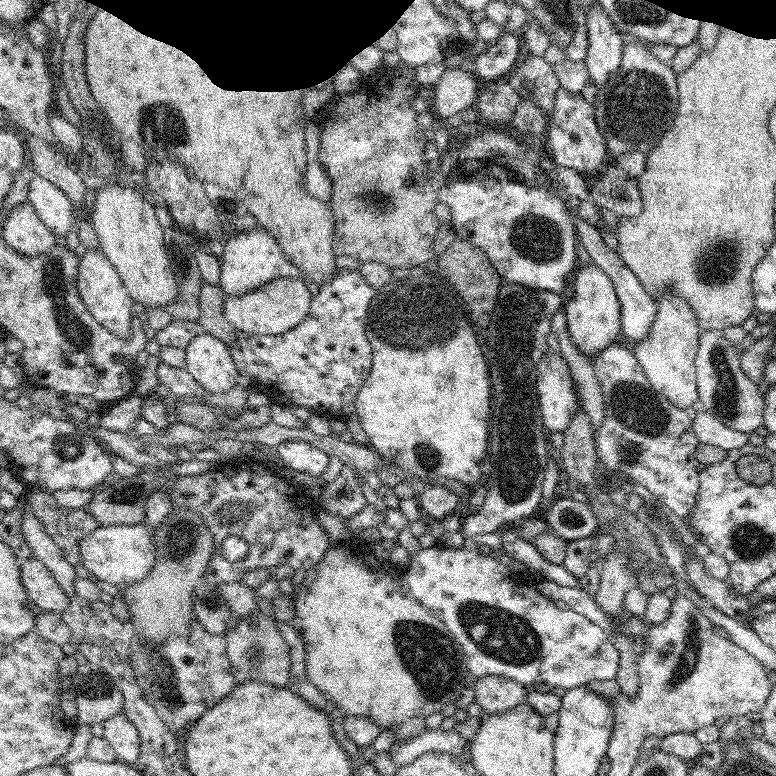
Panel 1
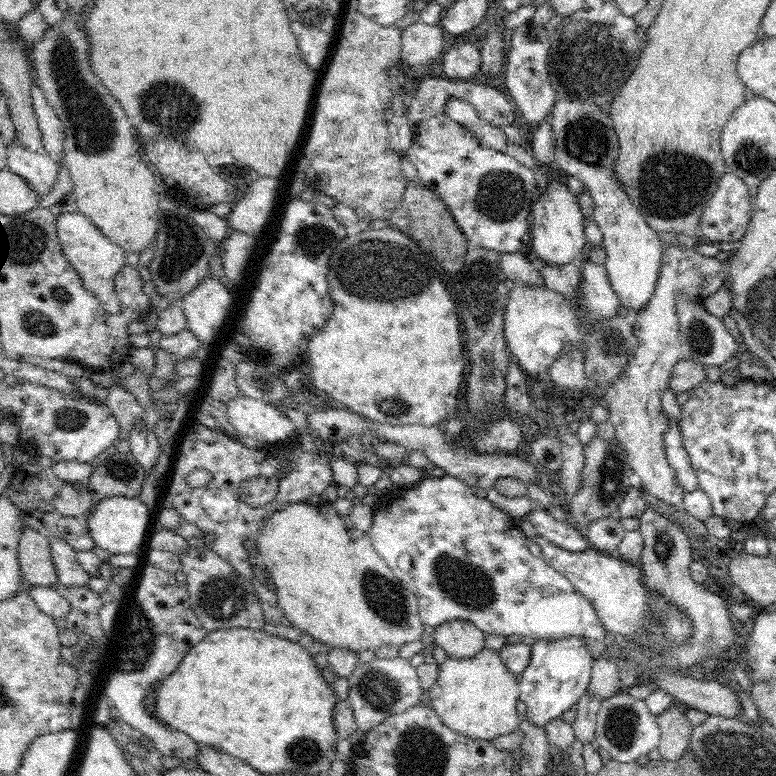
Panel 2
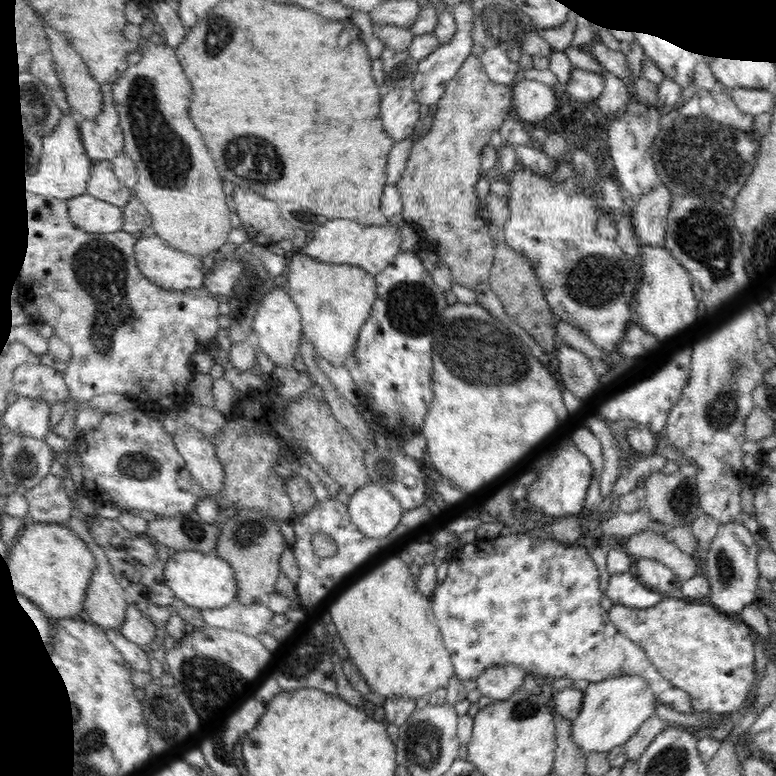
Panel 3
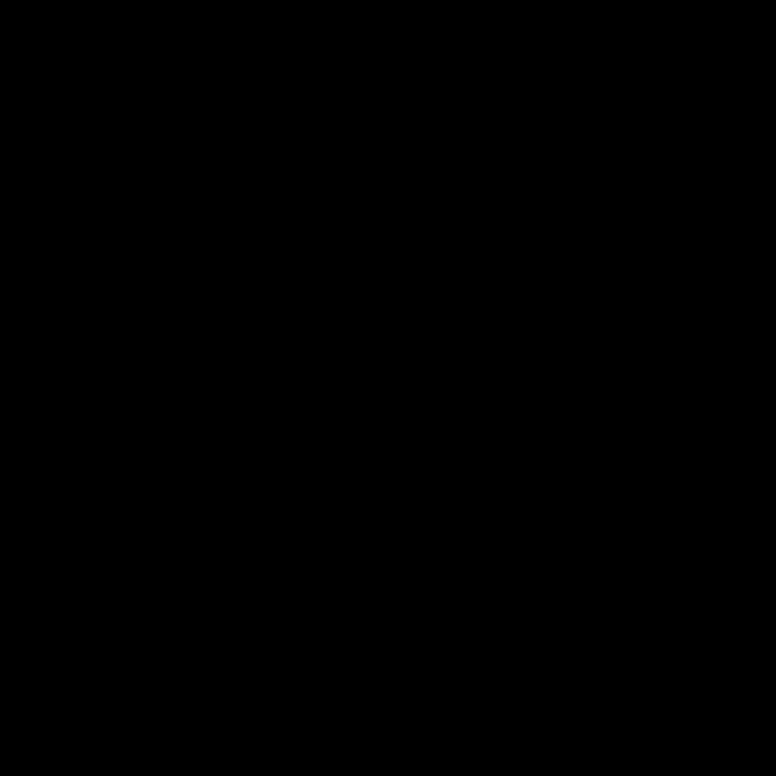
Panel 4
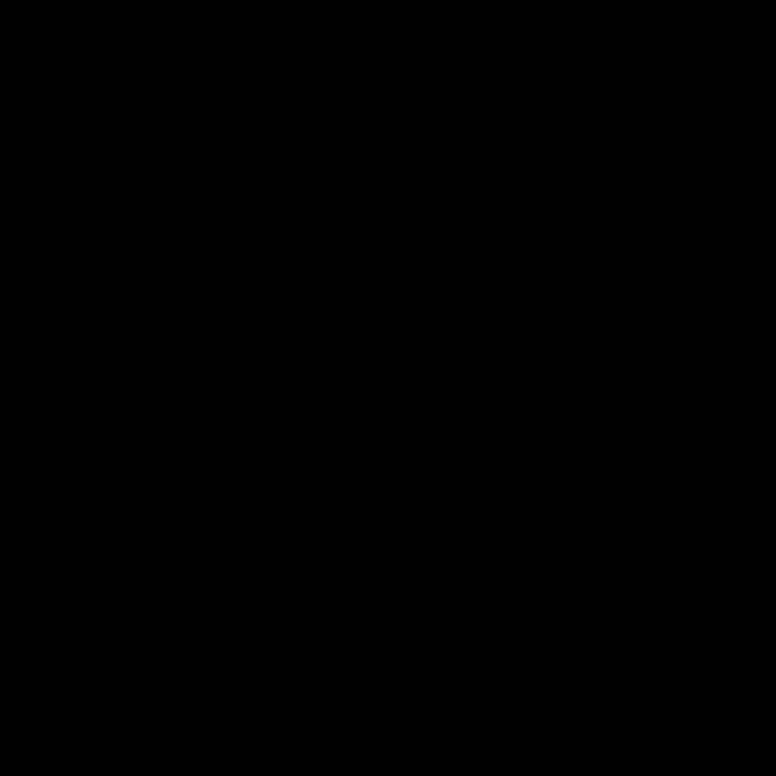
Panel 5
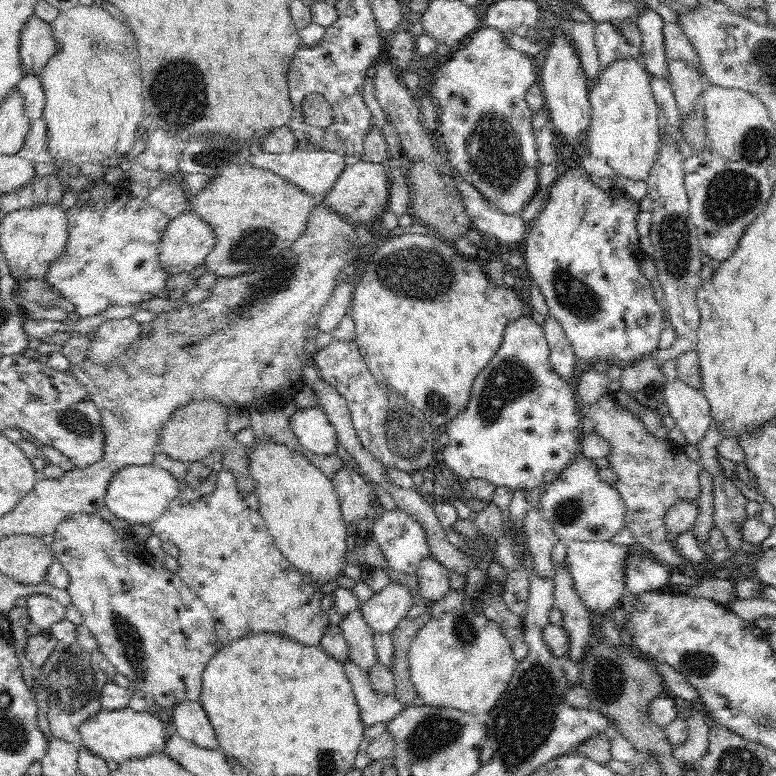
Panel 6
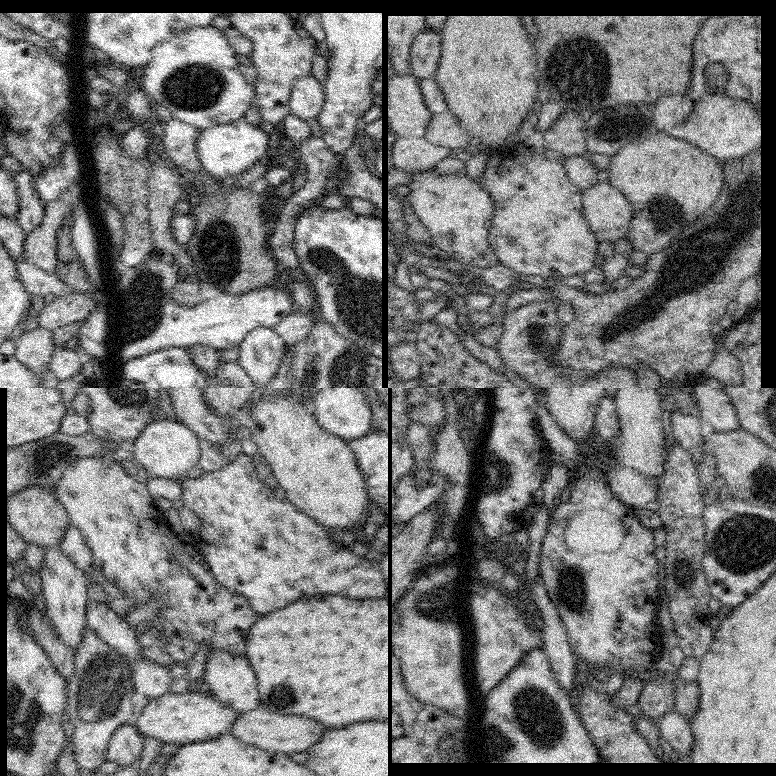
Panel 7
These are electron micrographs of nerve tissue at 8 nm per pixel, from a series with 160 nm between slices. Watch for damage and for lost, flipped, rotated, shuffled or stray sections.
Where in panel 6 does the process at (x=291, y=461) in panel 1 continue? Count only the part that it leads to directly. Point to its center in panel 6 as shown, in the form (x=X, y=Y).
(x=313, y=429)

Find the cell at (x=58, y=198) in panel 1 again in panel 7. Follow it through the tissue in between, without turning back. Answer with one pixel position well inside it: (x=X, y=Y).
(x=406, y=111)

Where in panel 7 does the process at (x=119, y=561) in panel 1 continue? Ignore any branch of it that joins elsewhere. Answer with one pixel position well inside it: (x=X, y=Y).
(x=170, y=446)

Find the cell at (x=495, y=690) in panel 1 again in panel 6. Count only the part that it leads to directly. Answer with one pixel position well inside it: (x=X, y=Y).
(x=433, y=579)

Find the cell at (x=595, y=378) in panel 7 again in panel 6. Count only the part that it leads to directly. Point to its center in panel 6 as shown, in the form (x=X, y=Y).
(x=193, y=434)

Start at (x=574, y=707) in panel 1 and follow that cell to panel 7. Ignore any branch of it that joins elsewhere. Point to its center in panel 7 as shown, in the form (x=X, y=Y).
(x=230, y=150)

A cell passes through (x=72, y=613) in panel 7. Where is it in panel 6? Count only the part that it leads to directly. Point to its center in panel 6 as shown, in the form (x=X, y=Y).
(x=45, y=613)

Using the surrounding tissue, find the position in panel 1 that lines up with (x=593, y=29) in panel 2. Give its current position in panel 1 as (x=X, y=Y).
(x=635, y=74)

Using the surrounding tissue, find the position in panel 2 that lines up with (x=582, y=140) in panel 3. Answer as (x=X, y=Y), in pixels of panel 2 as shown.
(x=480, y=67)

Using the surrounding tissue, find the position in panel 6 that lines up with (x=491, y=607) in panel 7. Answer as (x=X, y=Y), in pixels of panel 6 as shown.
(x=492, y=287)

